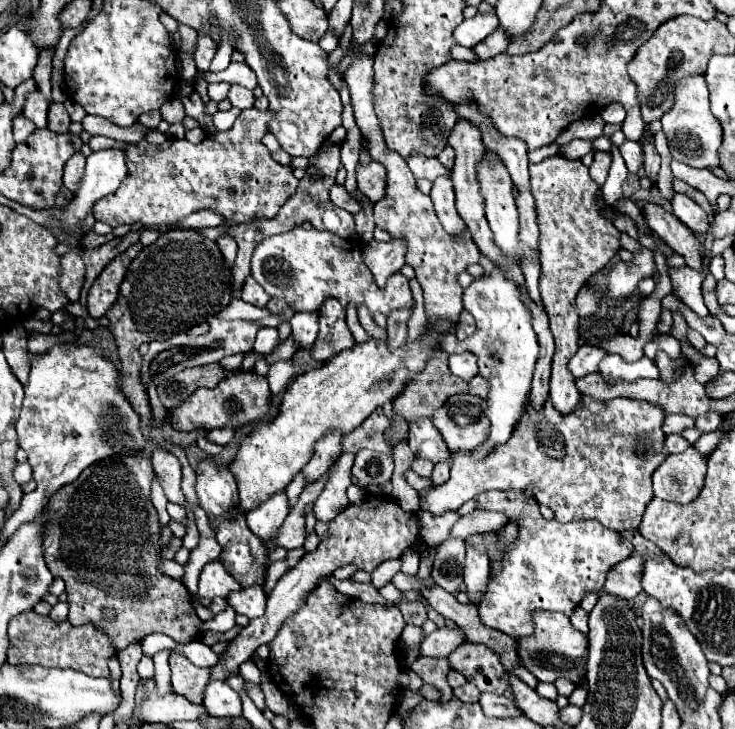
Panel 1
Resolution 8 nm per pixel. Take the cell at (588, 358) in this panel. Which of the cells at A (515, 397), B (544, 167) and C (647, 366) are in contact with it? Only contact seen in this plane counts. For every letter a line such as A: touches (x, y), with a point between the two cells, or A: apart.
A: apart
B: touches (568, 361)
C: touches (599, 362)

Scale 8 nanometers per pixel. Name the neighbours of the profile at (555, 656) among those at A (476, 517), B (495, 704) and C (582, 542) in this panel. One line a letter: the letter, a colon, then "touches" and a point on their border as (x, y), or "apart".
A: apart
B: apart
C: touches (532, 623)

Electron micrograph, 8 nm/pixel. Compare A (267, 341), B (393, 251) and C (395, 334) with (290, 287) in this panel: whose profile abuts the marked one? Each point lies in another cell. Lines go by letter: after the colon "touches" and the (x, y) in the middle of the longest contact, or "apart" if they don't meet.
A: apart
B: touches (372, 273)
C: touches (399, 308)

